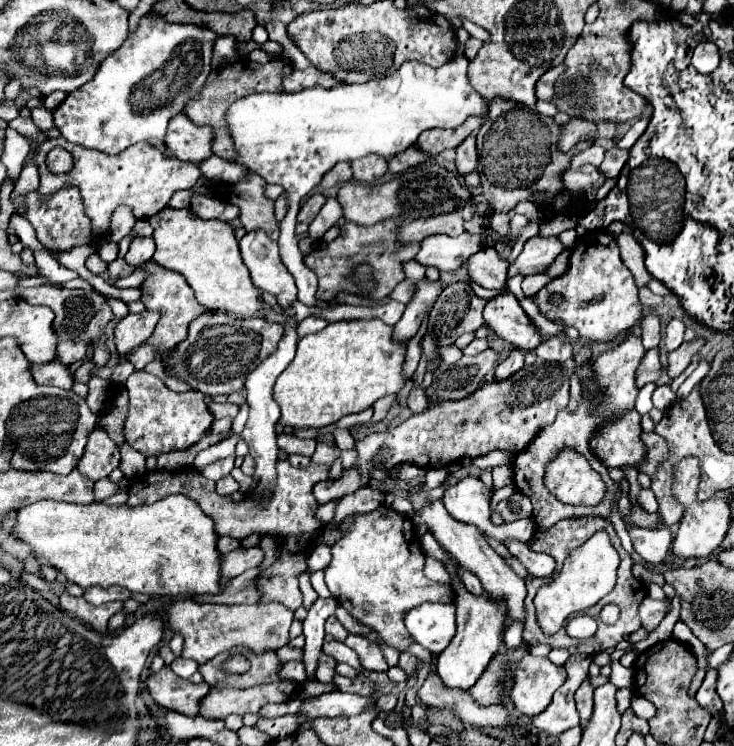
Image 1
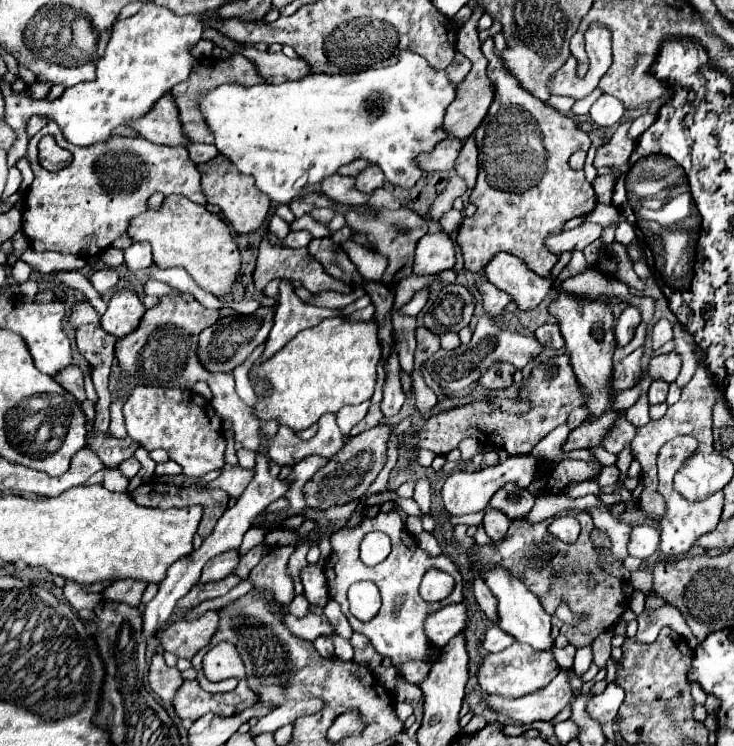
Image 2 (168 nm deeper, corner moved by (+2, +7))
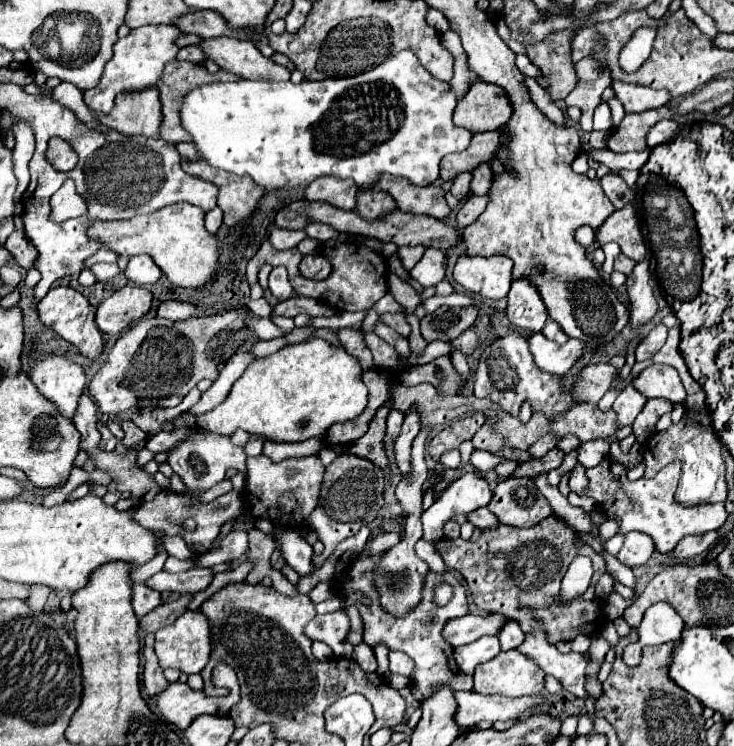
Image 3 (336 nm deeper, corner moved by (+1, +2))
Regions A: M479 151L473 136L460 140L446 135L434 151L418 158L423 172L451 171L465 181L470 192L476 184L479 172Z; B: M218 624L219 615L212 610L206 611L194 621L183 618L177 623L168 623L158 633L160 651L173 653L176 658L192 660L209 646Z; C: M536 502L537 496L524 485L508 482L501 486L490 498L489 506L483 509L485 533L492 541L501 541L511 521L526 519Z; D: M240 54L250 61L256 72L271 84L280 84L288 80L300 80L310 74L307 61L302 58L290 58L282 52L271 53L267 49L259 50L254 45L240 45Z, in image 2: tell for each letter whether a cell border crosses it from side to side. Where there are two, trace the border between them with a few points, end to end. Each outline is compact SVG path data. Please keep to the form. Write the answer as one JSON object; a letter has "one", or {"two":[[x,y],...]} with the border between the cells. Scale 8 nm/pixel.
{"A":{"two":[[463,140],[455,160],[454,170]]},"B":"one","C":{"two":[[488,506],[497,508],[511,520]]},"D":"one"}

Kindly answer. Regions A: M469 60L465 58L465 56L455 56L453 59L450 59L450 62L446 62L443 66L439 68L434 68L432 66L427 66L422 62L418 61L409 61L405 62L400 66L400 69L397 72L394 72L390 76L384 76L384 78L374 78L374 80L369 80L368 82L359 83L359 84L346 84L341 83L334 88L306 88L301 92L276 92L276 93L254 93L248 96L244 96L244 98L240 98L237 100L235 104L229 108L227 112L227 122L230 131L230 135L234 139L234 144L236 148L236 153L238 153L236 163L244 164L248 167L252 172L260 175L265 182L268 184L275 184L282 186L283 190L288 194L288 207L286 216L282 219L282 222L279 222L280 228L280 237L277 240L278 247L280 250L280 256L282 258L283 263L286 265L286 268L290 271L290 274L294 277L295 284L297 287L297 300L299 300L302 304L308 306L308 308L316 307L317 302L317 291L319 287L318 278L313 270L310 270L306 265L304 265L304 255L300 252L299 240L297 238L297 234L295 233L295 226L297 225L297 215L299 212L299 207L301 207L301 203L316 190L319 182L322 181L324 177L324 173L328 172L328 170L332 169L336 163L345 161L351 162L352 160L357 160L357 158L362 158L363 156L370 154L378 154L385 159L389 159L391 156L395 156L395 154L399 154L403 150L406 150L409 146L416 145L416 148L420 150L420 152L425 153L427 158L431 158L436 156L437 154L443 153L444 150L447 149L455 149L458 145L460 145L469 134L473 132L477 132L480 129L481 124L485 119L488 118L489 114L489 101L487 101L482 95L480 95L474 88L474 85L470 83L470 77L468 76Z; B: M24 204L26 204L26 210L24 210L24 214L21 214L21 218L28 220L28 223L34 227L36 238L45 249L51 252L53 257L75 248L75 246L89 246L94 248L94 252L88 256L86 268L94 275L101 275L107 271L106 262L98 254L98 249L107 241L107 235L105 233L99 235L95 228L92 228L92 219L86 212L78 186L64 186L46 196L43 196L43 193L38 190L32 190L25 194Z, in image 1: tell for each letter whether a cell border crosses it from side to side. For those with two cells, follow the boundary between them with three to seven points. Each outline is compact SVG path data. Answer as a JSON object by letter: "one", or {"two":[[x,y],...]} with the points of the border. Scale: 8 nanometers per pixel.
{"A":{"two":[[483,120],[478,116],[470,116],[453,128],[426,129],[417,137],[416,144]]},"B":"one"}

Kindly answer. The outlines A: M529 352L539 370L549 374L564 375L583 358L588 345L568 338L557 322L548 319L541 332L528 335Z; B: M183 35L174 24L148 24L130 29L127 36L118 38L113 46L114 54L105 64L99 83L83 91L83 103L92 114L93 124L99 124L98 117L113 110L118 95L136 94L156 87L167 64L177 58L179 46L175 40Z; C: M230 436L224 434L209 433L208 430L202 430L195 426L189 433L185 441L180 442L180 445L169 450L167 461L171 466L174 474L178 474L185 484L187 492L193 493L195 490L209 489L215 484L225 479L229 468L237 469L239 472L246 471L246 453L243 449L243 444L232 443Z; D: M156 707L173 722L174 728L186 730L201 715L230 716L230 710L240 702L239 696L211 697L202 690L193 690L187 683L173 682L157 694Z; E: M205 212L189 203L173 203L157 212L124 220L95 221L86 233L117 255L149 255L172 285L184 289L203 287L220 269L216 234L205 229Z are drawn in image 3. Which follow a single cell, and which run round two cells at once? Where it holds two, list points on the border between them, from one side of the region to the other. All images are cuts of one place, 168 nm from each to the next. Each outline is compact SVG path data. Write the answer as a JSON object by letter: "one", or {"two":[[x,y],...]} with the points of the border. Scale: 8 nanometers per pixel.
{"A":{"two":[[541,331],[546,337],[558,344],[562,344],[570,338]]},"B":"one","C":"one","D":"one","E":"one"}

